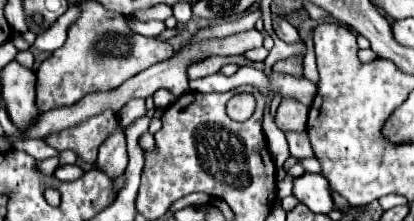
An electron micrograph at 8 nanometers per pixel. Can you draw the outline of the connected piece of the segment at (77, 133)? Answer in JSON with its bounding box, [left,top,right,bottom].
[45,110,117,164]

